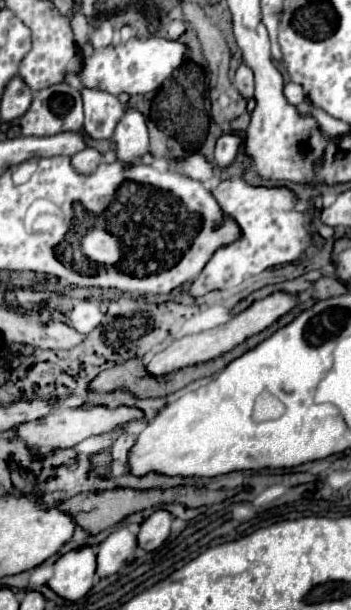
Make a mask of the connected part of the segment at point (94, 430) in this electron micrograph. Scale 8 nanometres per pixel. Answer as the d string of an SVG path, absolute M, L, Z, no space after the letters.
M71 398L71 400L67 400L67 404L63 404L63 408L59 408L59 412L51 412L51 416L47 416L47 420L35 420L35 424L23 424L23 428L17 428L17 434L23 442L27 442L27 446L35 452L35 456L41 458L57 448L75 446L81 440L111 432L117 426L141 420L143 416L145 416L145 412L135 406L115 406L115 408L109 408L103 404L85 406L83 398Z

